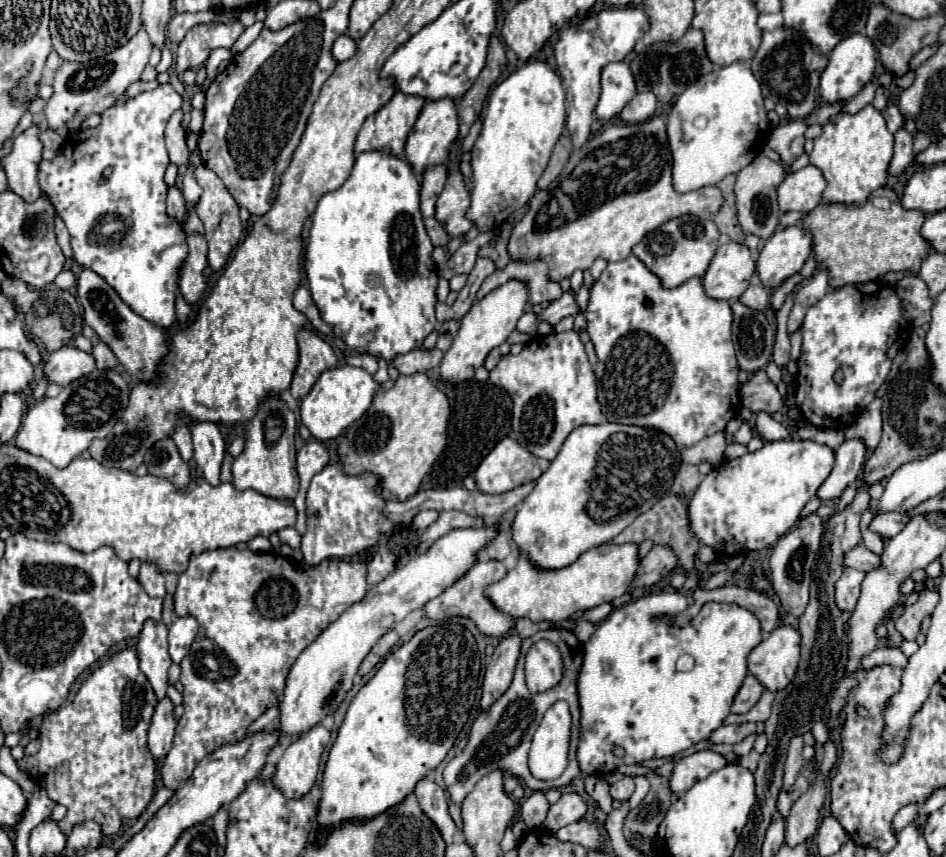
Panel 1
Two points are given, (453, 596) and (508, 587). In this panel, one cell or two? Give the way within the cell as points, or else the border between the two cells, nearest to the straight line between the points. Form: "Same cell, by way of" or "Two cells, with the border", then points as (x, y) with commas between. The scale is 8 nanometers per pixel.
Two cells, with the border (509, 568), (503, 579), (488, 585), (484, 589), (484, 595), (500, 613), (509, 615), (517, 620)

